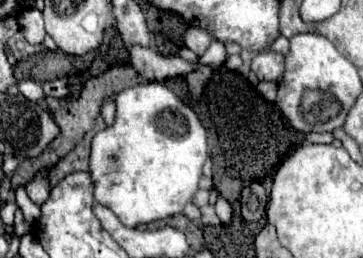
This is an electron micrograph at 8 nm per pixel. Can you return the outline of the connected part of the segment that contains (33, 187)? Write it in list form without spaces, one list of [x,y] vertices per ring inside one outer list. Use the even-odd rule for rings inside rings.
[[[44,173],[44,177],[36,177],[36,181],[28,183],[26,191],[28,191],[28,197],[34,203],[42,205],[48,199],[48,179],[46,179],[46,173]]]

